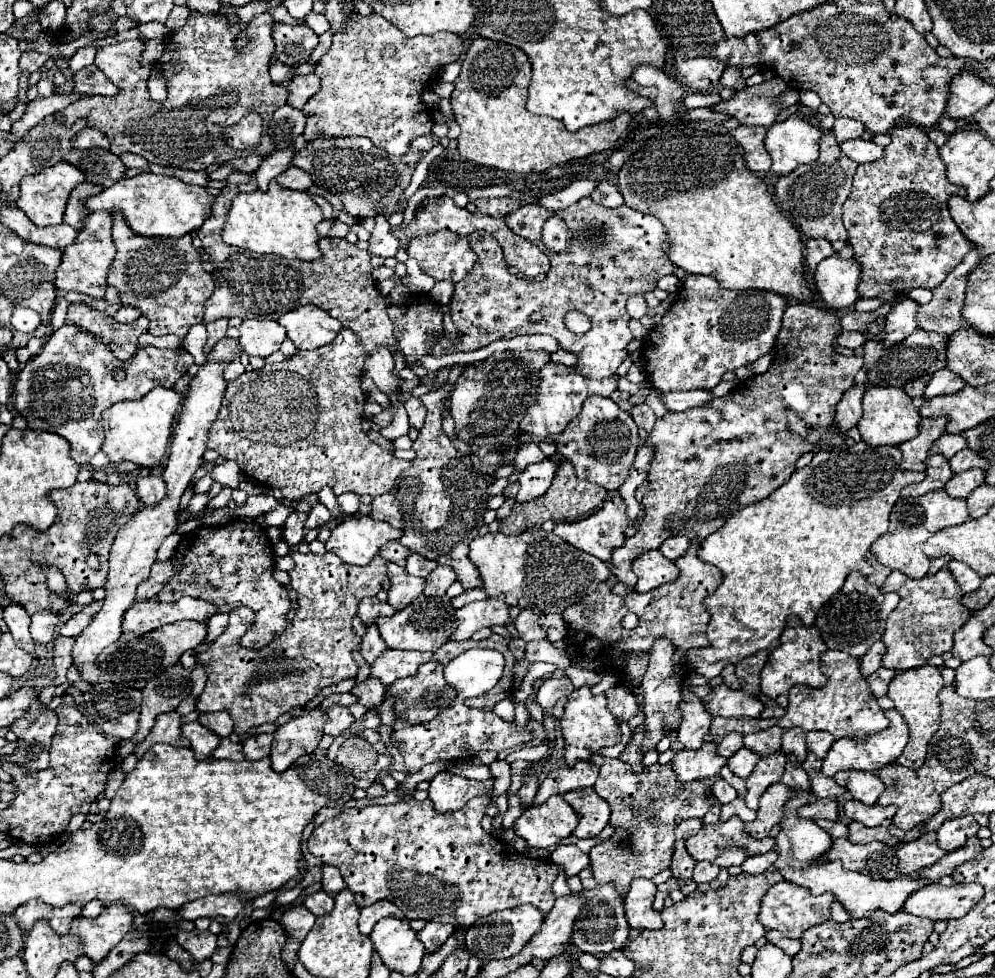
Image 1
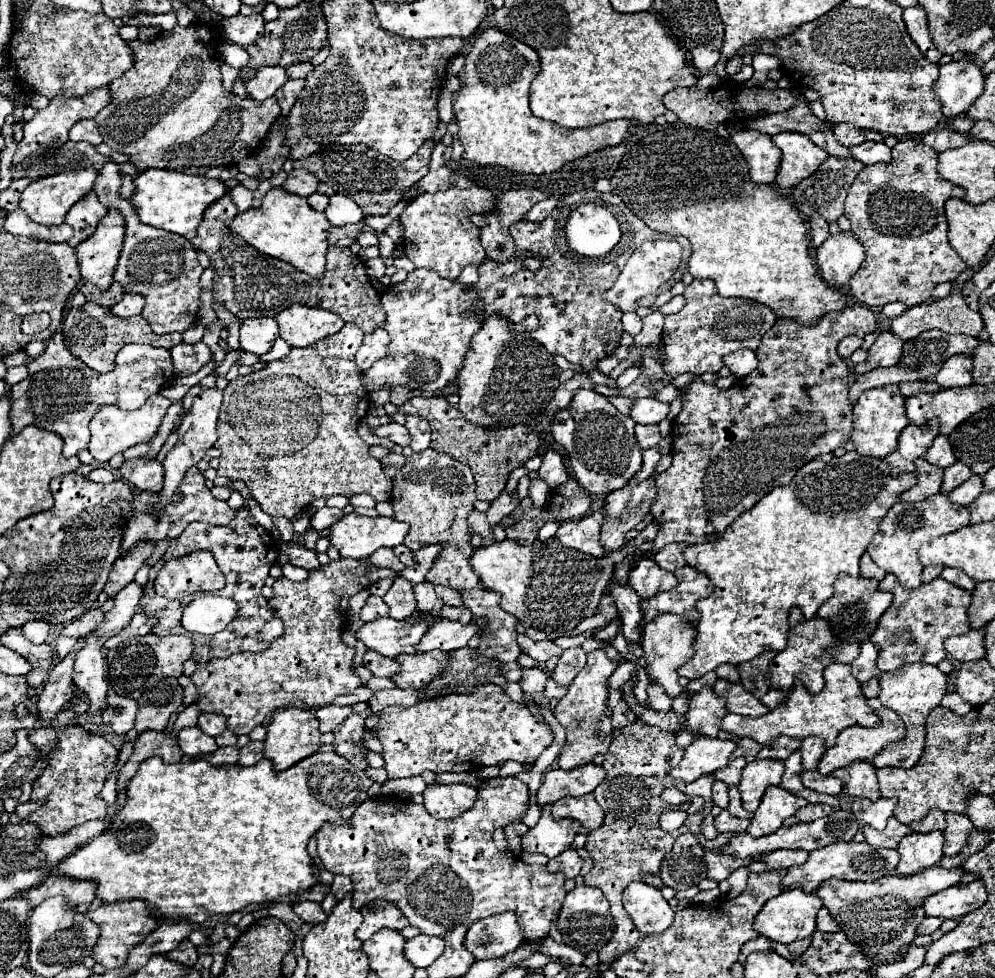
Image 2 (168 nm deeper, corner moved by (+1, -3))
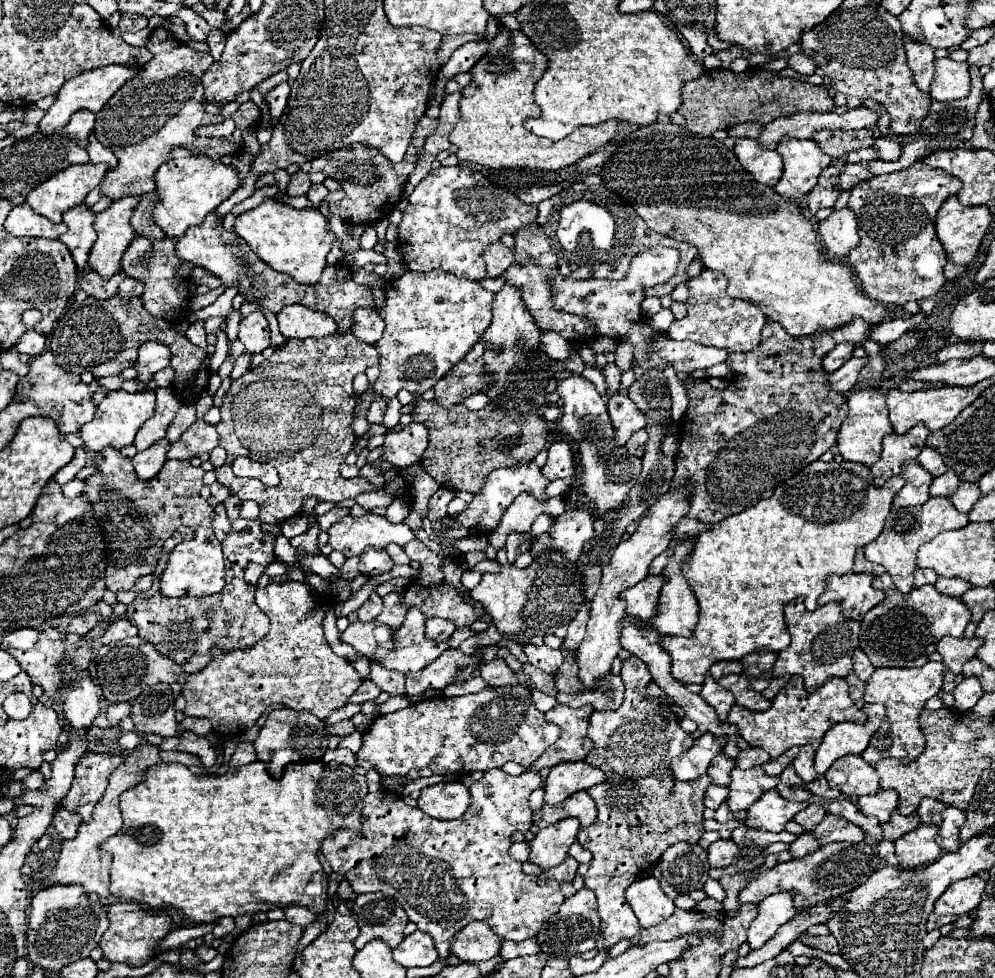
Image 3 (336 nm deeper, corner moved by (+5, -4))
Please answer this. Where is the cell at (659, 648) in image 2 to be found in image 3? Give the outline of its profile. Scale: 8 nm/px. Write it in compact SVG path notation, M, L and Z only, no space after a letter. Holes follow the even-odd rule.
M685 540L685 542L675 542L675 550L673 550L673 556L669 558L667 562L667 568L663 570L663 576L669 578L665 582L665 586L661 588L661 594L659 594L659 602L657 602L657 614L647 622L651 628L655 628L661 636L693 636L693 628L697 624L697 600L695 600L695 594L691 592L683 572L681 572L681 562L683 558L691 552L691 546L693 542L691 540Z

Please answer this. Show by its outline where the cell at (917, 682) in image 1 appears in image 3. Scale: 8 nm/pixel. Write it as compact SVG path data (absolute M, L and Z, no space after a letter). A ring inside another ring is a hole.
M927 662L921 668L877 668L871 678L867 680L865 688L865 702L883 704L887 708L887 718L881 724L879 732L875 732L869 748L861 754L871 766L881 758L917 758L923 752L925 738L919 730L919 714L925 702L937 696L943 688L943 662Z

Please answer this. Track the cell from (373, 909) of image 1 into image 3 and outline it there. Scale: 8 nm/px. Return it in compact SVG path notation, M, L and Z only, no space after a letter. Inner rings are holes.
M359 894L351 912L361 930L355 938L357 950L375 938L385 940L391 948L403 940L403 930L409 918L397 900L381 894Z

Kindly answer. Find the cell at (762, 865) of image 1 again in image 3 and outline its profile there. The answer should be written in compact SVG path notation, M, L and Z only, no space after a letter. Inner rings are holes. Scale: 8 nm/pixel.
M803 832L797 840L793 840L793 842L789 844L789 854L791 854L791 858L799 860L799 858L811 854L811 852L817 850L817 848L819 848L819 844L813 840L813 836L809 836L807 832Z

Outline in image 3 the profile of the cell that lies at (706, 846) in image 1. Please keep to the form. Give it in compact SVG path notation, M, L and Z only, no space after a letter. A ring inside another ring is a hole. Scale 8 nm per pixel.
M827 814L825 820L811 830L811 834L819 842L819 846L827 846L831 842L863 842L865 840L865 832L859 826L835 814Z

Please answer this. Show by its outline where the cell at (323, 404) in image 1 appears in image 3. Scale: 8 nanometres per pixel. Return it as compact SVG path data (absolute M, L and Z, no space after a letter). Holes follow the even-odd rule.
M335 332L325 338L305 338L305 340L287 340L283 346L275 348L269 360L261 362L257 368L245 372L241 378L231 382L231 388L223 396L221 404L221 420L215 426L219 432L219 446L227 450L227 460L223 466L215 468L217 482L231 488L235 496L241 500L255 500L261 508L261 522L281 524L283 520L301 514L303 502L315 496L319 502L341 502L345 498L355 498L363 492L377 492L379 486L371 484L367 478L351 478L345 480L339 472L339 466L345 462L349 450L355 444L355 434L351 424L355 420L357 394L353 390L353 378L359 372L365 372L369 366L379 364L377 348L357 340L357 336L347 332ZM247 456L251 460L269 462L277 468L281 484L279 486L263 486L259 480L239 478L233 474L231 464L235 458Z

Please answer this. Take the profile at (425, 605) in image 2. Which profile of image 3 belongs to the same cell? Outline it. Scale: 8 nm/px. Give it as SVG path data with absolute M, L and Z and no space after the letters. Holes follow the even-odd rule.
M411 606L405 622L401 624L401 628L395 630L397 646L409 646L421 642L425 638L425 620L427 616L417 606Z

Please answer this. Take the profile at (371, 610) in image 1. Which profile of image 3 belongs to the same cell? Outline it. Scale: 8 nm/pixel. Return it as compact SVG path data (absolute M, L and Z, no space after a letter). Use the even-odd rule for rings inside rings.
M371 594L369 600L357 610L357 616L361 622L371 622L381 612L381 608L383 608L383 600L377 594Z

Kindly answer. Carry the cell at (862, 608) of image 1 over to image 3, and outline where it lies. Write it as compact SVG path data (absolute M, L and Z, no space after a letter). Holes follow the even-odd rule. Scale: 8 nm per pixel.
M833 574L827 578L827 590L819 596L819 606L837 602L845 618L861 622L863 616L885 598L885 592L875 590L871 580L873 574Z

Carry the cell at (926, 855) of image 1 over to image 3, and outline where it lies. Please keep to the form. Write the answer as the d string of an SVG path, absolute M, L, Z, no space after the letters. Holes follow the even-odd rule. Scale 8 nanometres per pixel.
M919 826L895 842L895 856L903 870L913 870L939 860L941 848L935 842L937 826Z

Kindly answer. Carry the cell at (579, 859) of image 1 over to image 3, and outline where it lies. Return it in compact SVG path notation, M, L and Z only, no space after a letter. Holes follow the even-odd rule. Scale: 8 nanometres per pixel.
M567 856L559 866L543 870L539 874L539 882L549 880L549 878L555 878L557 882L571 882L577 876L577 868L579 868L579 862L573 856Z

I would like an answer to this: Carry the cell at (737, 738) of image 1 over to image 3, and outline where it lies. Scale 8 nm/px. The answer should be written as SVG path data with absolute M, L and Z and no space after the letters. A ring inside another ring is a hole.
M747 748L747 750L739 750L739 756L737 756L737 766L741 770L747 770L747 768L753 768L753 766L761 766L769 760L771 756L763 750L763 748Z

